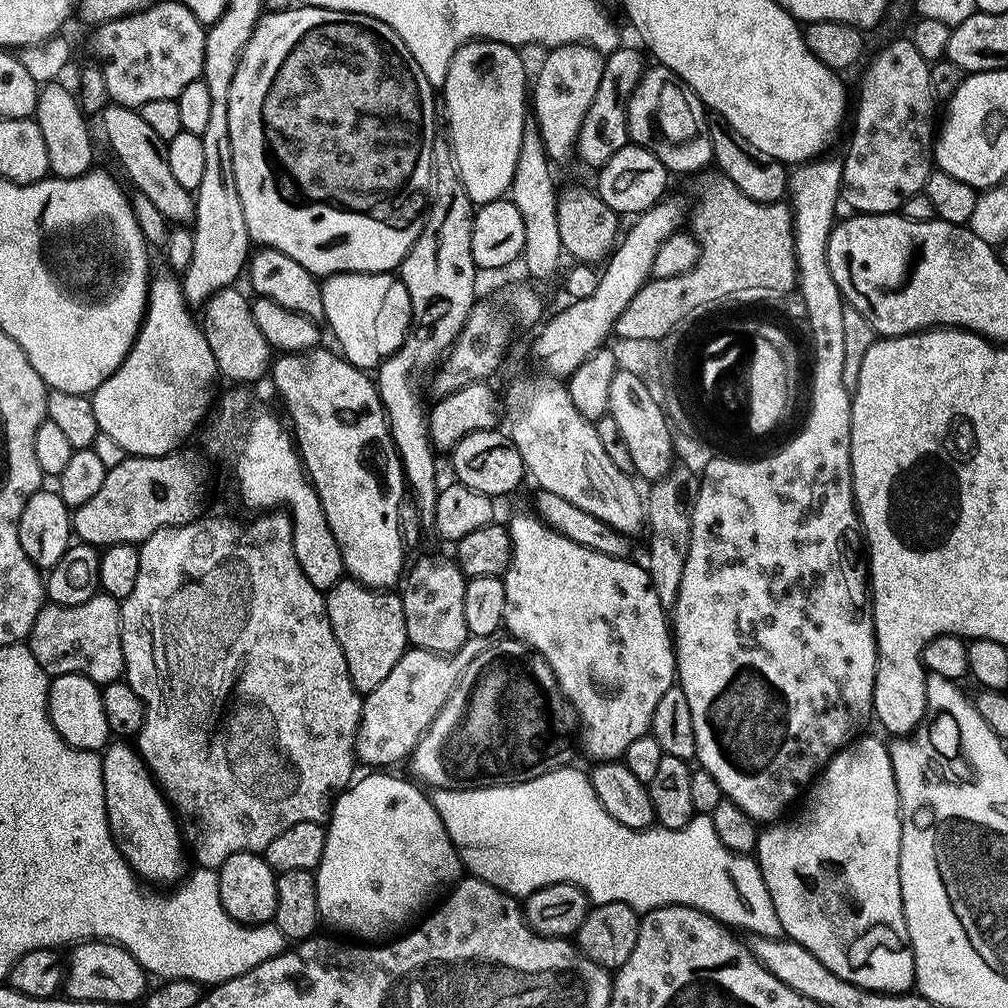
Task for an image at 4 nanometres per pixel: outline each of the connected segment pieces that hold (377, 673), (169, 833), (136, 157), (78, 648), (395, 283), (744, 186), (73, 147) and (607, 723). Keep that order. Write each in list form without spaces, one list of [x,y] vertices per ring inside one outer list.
[[[341,578],[334,587],[327,589],[324,601],[326,602],[326,614],[330,618],[330,626],[334,630],[334,638],[338,638],[338,646],[342,646],[342,654],[346,658],[352,685],[361,694],[374,691],[378,682],[382,682],[382,678],[386,678],[386,674],[394,670],[402,654],[410,647],[406,634],[403,599],[395,591],[368,588],[359,580]]]
[[[124,740],[113,741],[107,745],[102,756],[108,827],[136,875],[145,881],[170,880],[180,870],[180,848],[184,846],[182,830],[167,797],[148,771],[147,765],[139,753],[127,744]]]
[[[111,103],[102,111],[100,121],[113,152],[118,156],[129,180],[138,188],[136,190],[152,205],[158,206],[165,220],[173,225],[187,225],[196,215],[196,201],[193,193],[179,185],[171,173],[167,143],[156,134],[137,109]]]
[[[97,594],[78,606],[45,603],[34,618],[34,626],[26,641],[38,666],[42,666],[42,670],[50,678],[60,675],[84,675],[99,686],[112,684],[115,680],[121,679],[124,676],[124,651],[120,637],[120,605],[121,601],[103,594]]]
[[[343,272],[321,283],[326,328],[336,335],[339,351],[361,370],[376,370],[404,344],[414,323],[412,303],[399,275],[392,272]]]
[[[718,115],[709,119],[708,129],[715,167],[723,176],[730,178],[730,182],[734,182],[734,186],[738,186],[746,198],[763,204],[779,204],[787,197],[790,172],[783,160],[766,154],[766,150],[758,150],[754,142],[749,142],[742,134],[738,134],[738,130],[734,130],[728,120]]]
[[[60,82],[45,83],[36,97],[34,119],[46,142],[46,158],[50,158],[48,171],[52,176],[78,178],[93,171],[92,132],[71,87],[63,88]]]
[[[529,514],[529,516],[516,516],[506,524],[510,538],[512,539],[512,561],[504,571],[502,577],[506,586],[506,614],[504,615],[503,627],[508,628],[512,636],[517,636],[520,640],[525,640],[527,647],[545,660],[550,666],[553,676],[556,678],[556,686],[559,695],[564,695],[568,699],[570,707],[576,711],[576,716],[580,719],[580,724],[584,729],[580,732],[580,744],[584,747],[584,752],[588,756],[593,756],[596,762],[616,762],[624,755],[624,751],[638,738],[649,735],[654,709],[658,706],[658,701],[662,699],[662,694],[670,690],[677,683],[676,679],[676,649],[674,647],[674,636],[670,631],[670,620],[664,617],[666,608],[659,601],[658,593],[651,584],[650,574],[643,563],[635,564],[632,558],[622,556],[607,556],[598,554],[586,546],[578,546],[578,542],[570,542],[560,532],[548,527],[539,516]]]

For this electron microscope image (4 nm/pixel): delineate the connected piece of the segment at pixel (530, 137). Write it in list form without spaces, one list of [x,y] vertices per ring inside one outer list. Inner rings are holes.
[[[525,127],[522,146],[518,150],[518,166],[514,166],[510,199],[514,206],[518,206],[518,214],[522,214],[522,226],[526,230],[522,265],[533,276],[533,281],[550,279],[564,252],[562,238],[558,238],[558,187],[552,181],[552,168],[553,161],[546,154],[539,132],[535,127]]]

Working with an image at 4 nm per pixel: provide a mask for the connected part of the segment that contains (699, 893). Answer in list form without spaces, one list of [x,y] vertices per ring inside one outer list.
[[[553,767],[551,770],[543,771],[533,776],[531,780],[521,780],[519,782],[496,782],[491,786],[472,786],[467,790],[448,790],[443,793],[444,805],[441,803],[438,808],[440,816],[444,820],[445,829],[448,831],[449,838],[451,838],[452,844],[456,848],[456,852],[460,857],[461,865],[463,865],[467,871],[469,868],[469,870],[472,871],[469,873],[471,873],[475,879],[484,880],[487,882],[487,884],[492,884],[495,888],[500,889],[502,892],[508,893],[508,895],[513,898],[526,898],[531,894],[531,892],[537,892],[538,889],[545,888],[547,884],[573,884],[574,886],[581,888],[581,890],[584,892],[584,895],[588,897],[589,901],[591,901],[593,905],[605,904],[606,902],[614,902],[617,900],[618,902],[622,902],[623,904],[628,904],[631,906],[632,909],[637,912],[637,914],[643,914],[645,912],[649,912],[651,908],[661,908],[667,904],[684,904],[687,908],[696,908],[698,911],[706,913],[707,916],[712,916],[716,920],[719,920],[721,924],[729,925],[736,930],[745,928],[746,931],[752,932],[751,934],[755,934],[756,936],[766,936],[769,938],[776,938],[781,935],[780,923],[778,922],[778,914],[774,910],[774,902],[770,898],[770,890],[766,890],[766,882],[760,873],[760,865],[756,863],[755,859],[753,859],[751,855],[735,854],[730,849],[728,849],[726,845],[722,844],[718,838],[718,834],[715,833],[715,827],[712,825],[711,815],[704,814],[699,818],[693,818],[690,823],[688,823],[684,828],[661,828],[659,826],[653,826],[651,828],[646,828],[643,830],[627,828],[626,826],[622,826],[622,822],[618,822],[614,818],[610,818],[610,814],[606,814],[606,810],[602,806],[602,802],[598,802],[598,798],[594,794],[594,790],[592,789],[592,781],[587,771],[579,772],[579,770],[576,768],[555,768],[556,767]]]

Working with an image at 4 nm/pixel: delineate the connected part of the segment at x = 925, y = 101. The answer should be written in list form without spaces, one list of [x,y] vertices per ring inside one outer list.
[[[910,38],[894,40],[880,49],[868,64],[864,77],[860,80],[860,101],[855,101],[856,125],[848,140],[848,149],[842,155],[844,182],[842,185],[843,203],[852,207],[856,214],[883,216],[896,214],[903,209],[907,200],[914,194],[924,191],[927,180],[934,171],[933,147],[934,133],[938,128],[936,107],[938,101],[930,86],[932,64],[914,47]]]

